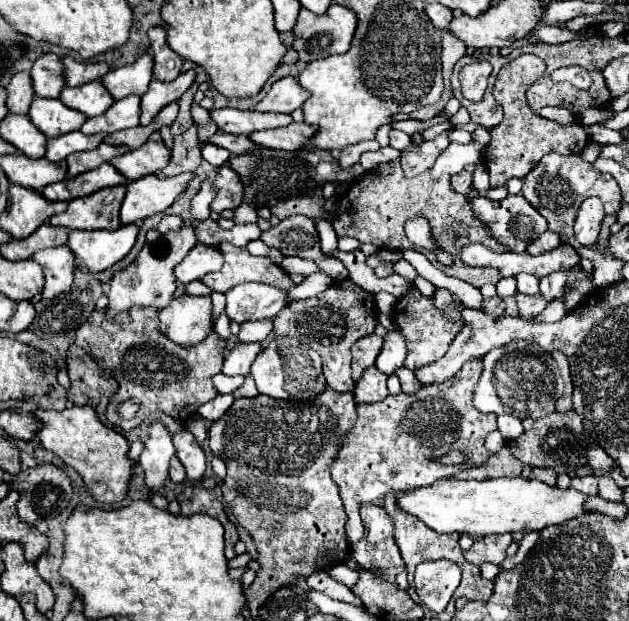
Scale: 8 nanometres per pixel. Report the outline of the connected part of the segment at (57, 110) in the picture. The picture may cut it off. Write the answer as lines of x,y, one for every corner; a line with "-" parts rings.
40,96
32,100
28,116
34,122
34,126
48,138
56,138
56,136
80,130
80,126
86,120
82,112
64,106
60,100
40,98

